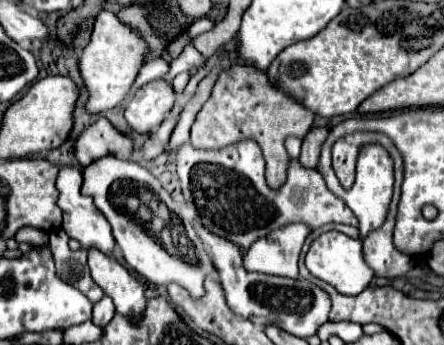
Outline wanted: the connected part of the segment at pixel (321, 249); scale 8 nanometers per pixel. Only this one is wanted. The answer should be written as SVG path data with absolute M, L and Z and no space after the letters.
M332 231L332 234L323 234L313 241L306 253L306 267L314 277L330 283L342 295L362 293L362 289L366 289L370 279L374 277L372 269L362 261L362 241L350 239L336 231Z

